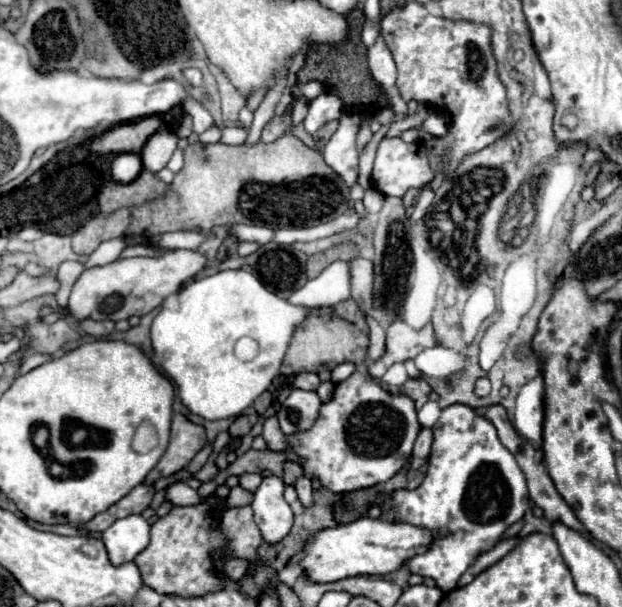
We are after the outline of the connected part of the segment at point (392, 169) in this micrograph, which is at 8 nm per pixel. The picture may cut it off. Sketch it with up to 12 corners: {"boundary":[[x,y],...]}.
{"boundary":[[383,138],[373,186],[389,196],[433,180],[421,142]]}

